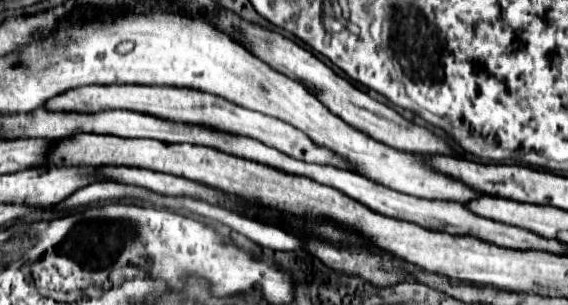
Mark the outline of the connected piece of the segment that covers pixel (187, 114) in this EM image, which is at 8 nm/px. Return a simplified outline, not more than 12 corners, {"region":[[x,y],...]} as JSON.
{"region":[[81,86],[49,112],[137,110],[257,138],[291,158],[349,170],[301,130],[173,86]]}

